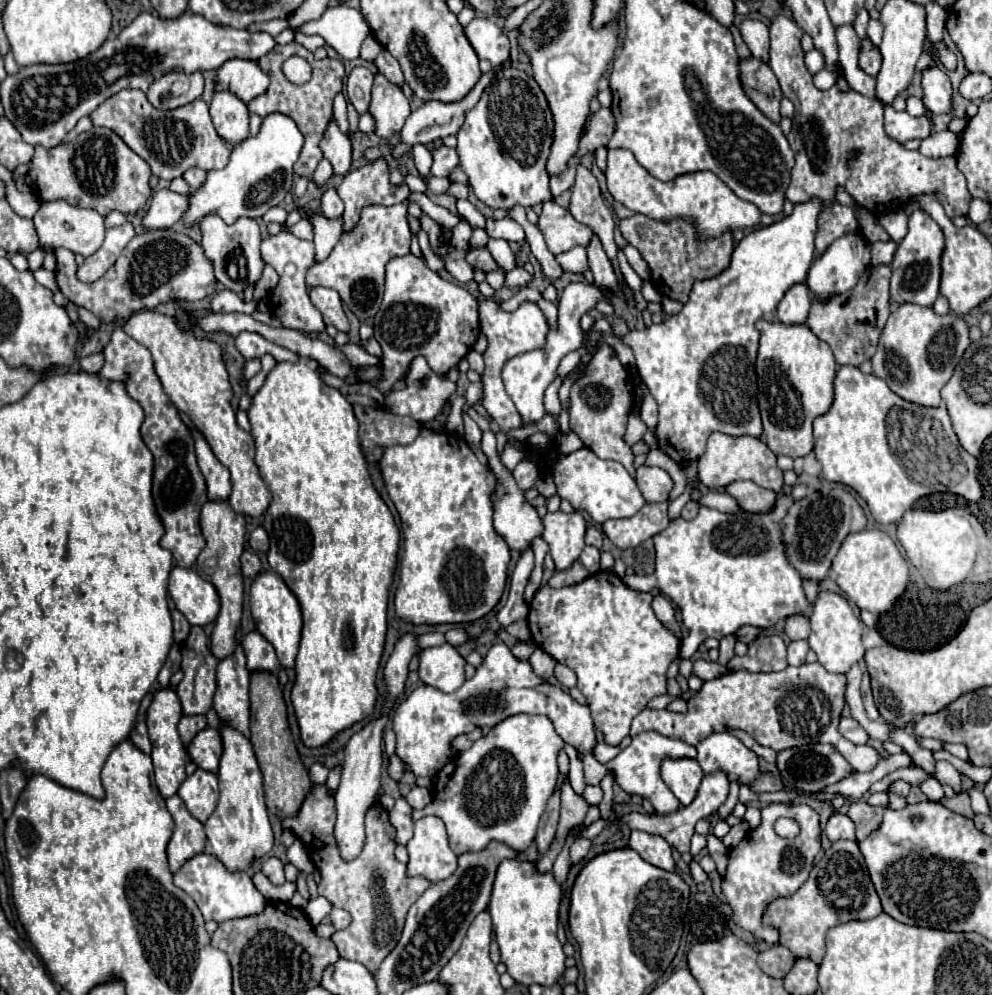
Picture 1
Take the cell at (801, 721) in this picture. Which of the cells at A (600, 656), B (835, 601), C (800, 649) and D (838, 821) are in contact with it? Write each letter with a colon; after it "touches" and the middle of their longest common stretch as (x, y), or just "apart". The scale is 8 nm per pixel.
A: touches (633, 718)
B: touches (830, 671)
C: touches (796, 665)
D: apart

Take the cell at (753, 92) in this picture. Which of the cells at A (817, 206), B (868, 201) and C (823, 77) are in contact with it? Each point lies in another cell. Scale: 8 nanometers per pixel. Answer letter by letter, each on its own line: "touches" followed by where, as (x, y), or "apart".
A: apart
B: touches (776, 78)
C: apart

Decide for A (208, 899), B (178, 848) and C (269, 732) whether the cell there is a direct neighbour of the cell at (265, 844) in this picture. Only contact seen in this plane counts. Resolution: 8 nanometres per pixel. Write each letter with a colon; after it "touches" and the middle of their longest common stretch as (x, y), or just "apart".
A: touches (222, 862)
B: touches (205, 835)
C: touches (261, 774)

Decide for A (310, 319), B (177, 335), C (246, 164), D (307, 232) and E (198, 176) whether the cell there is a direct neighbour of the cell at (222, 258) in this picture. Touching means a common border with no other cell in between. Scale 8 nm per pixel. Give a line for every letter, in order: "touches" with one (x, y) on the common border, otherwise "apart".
A: touches (260, 252)
B: apart
C: touches (225, 221)
D: apart
E: apart

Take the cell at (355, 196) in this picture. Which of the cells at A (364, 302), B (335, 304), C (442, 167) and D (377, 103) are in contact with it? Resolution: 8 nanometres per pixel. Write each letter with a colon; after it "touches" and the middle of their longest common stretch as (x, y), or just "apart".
A: touches (374, 203)
B: apart
C: apart
D: apart

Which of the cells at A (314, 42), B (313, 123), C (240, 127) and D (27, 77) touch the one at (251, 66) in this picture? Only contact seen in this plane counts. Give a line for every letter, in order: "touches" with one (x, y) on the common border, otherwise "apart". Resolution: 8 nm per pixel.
A: apart
B: touches (267, 86)
C: touches (233, 93)
D: touches (237, 57)

